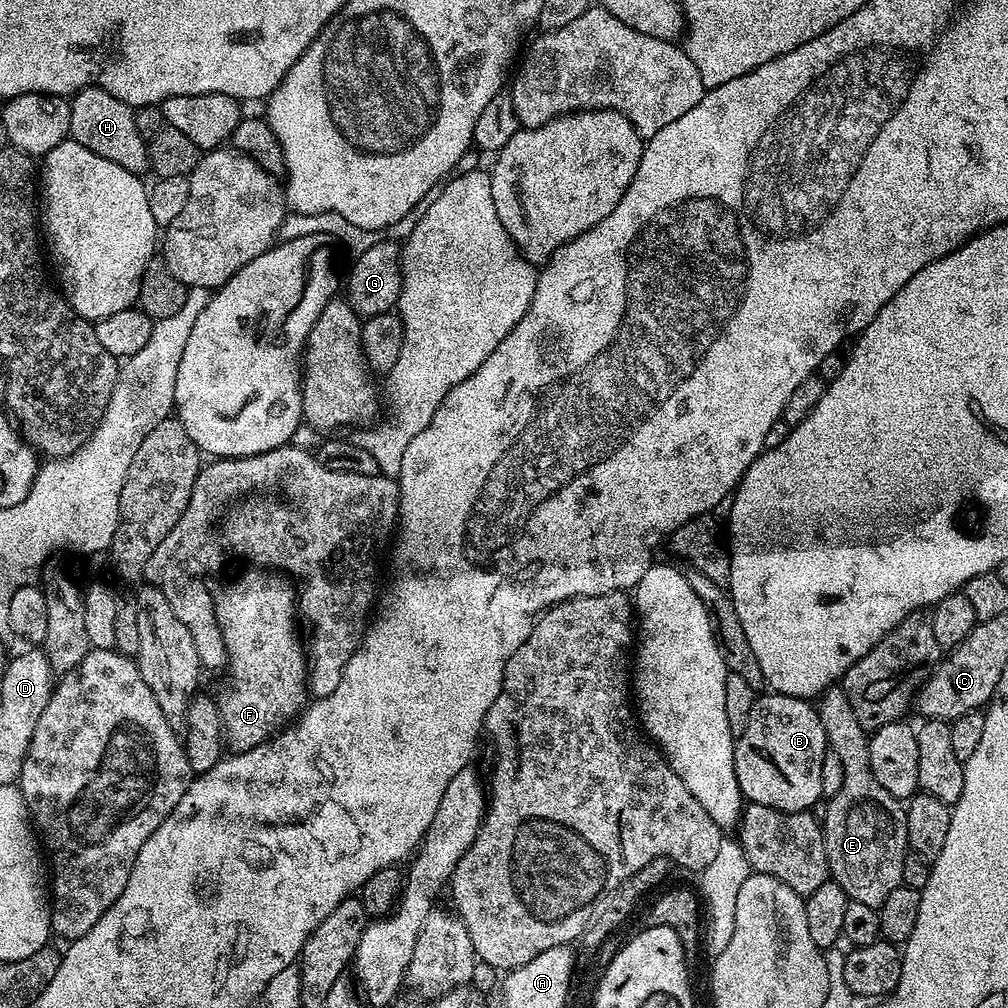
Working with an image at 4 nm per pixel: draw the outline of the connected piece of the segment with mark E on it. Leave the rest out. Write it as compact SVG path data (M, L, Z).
M840 686L826 689L819 697L818 707L822 726L828 735L829 749L834 754L838 754L838 759L842 762L842 787L839 788L838 794L827 797L823 805L825 808L824 816L822 815L822 827L828 870L831 879L836 880L838 886L842 886L849 900L862 902L862 906L870 906L879 910L882 902L886 902L887 896L897 886L904 883L902 866L910 851L906 834L908 814L901 801L894 799L886 790L882 790L878 778L874 778L874 770L870 770L870 746L868 745L870 733L859 724L858 717L854 714L854 706L850 706L847 691Z

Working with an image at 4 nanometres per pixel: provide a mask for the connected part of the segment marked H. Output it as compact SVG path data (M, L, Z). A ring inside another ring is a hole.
M93 86L71 97L70 136L86 146L86 150L110 158L110 162L118 162L118 166L124 166L126 170L137 174L149 171L148 146L142 134L138 134L138 126L134 126L133 105L114 98L114 94L106 90Z

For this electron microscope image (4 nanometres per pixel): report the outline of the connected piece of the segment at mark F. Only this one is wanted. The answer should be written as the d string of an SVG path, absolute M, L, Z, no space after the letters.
M260 566L249 569L214 596L228 672L228 689L218 696L218 705L226 744L233 753L272 739L305 707L310 696L306 648L296 637L297 589L275 571Z

